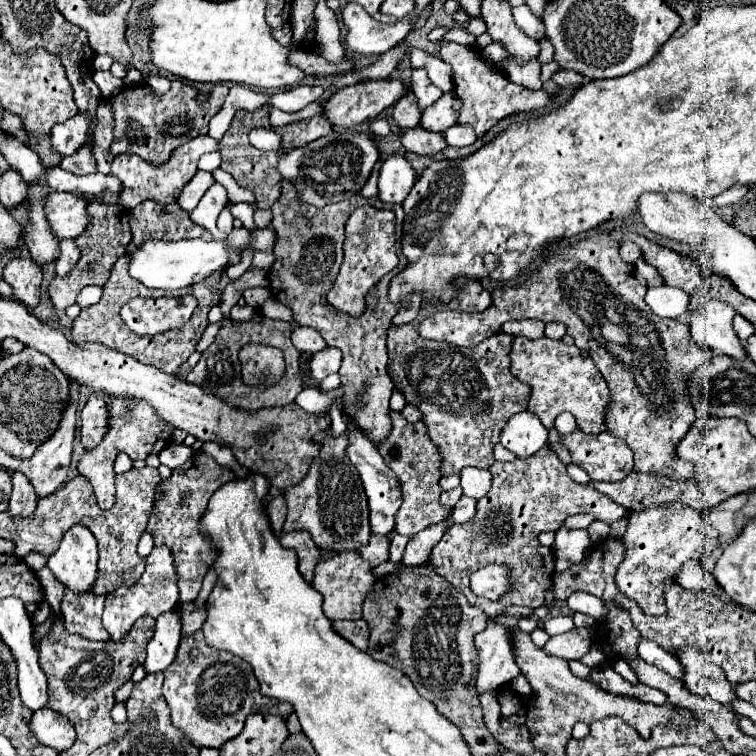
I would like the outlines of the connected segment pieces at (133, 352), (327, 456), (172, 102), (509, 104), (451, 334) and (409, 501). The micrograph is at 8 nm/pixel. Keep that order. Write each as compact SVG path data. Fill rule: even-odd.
M123 255L123 257L117 261L117 265L113 267L111 279L107 281L107 285L105 285L105 289L103 289L101 301L99 301L97 305L89 307L89 309L83 309L81 315L73 321L71 337L73 337L75 343L81 343L81 345L83 345L83 343L103 343L105 347L115 349L115 351L119 351L119 353L125 353L125 355L129 355L129 357L141 361L141 363L153 365L153 367L157 367L157 369L161 369L161 371L165 371L165 373L169 373L169 375L177 375L179 369L181 369L181 365L183 365L183 363L189 359L189 355L195 351L195 347L197 347L197 343L199 343L203 331L207 329L207 325L209 325L207 313L209 313L211 307L219 305L221 293L223 293L225 285L229 283L229 277L227 277L227 273L225 273L223 269L219 269L217 273L211 273L205 281L197 283L195 287L191 285L191 287L187 287L187 289L179 289L179 291L169 293L169 291L145 289L139 281L133 281L133 279L129 277L129 269L127 269L127 267L129 267L129 257ZM165 293L167 293L167 297L171 297L171 295L195 295L195 297L199 299L199 307L195 309L191 321L187 321L183 326L179 327L179 329L171 329L171 331L165 331L165 333L153 335L153 337L141 337L141 335L135 335L133 331L129 331L129 327L121 321L121 315L119 315L121 307L123 307L125 303L129 303L131 297L165 295Z
M325 429L317 433L315 441L319 443L319 457L313 459L313 465L309 467L305 481L301 481L301 485L289 485L289 489L283 491L287 503L287 519L283 531L309 531L317 545L333 545L333 551L357 551L371 537L371 527L367 495L363 491L355 465L347 457L347 431L341 437L333 437L331 429Z
M173 81L171 89L163 95L155 93L147 83L141 85L125 85L121 93L111 97L111 109L115 117L113 143L111 153L133 153L143 157L153 165L161 165L169 161L175 147L187 143L197 135L205 135L209 129L209 121L223 107L227 97L227 85L219 83L211 89L211 97L207 103L197 101L197 89L185 81Z
M441 43L441 59L453 67L453 91L461 99L461 111L457 123L461 125L471 125L477 133L477 137L483 137L493 125L497 125L501 119L511 117L515 113L531 113L539 111L553 101L553 93L539 89L539 91L529 91L521 85L511 83L501 71L495 69L495 65L485 63L485 59L479 55L477 49L463 47L459 43Z
M597 233L549 255L543 261L543 265L527 277L525 283L515 287L509 285L497 287L491 293L493 299L491 307L487 307L481 313L446 309L431 313L419 323L419 335L423 339L447 341L457 347L475 347L487 337L495 335L499 327L511 319L537 319L543 323L551 323L551 321L565 323L567 333L575 339L579 349L589 351L593 363L605 377L611 395L615 395L613 403L609 405L609 433L627 441L627 445L635 453L635 471L665 473L667 477L675 477L683 481L693 477L693 465L689 461L677 459L675 447L695 421L695 409L689 403L685 377L691 371L705 365L711 359L711 355L707 349L699 347L691 339L689 325L683 325L675 319L661 319L653 315L643 301L645 291L647 291L647 281L637 273L635 265L629 265L619 257L617 241L613 241L607 233ZM639 327L649 327L649 337L645 333L639 333Z
M391 411L391 419L393 419L393 431L379 445L379 453L381 453L383 461L387 463L387 467L397 475L397 479L401 483L401 491L403 491L403 505L395 517L395 521L397 521L395 531L401 535L407 535L407 537L413 537L419 531L427 529L429 525L447 521L453 511L445 509L439 501L439 495L443 491L439 485L441 457L439 457L437 445L433 445L433 441L427 435L425 423L411 425L401 413L395 413L395 411Z

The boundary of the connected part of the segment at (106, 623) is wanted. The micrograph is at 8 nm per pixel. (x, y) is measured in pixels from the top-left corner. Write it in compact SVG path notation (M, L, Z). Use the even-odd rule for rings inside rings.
M161 545L151 551L151 555L147 557L145 573L133 587L119 587L107 595L105 611L103 611L103 627L109 631L111 639L117 641L131 629L131 625L139 617L149 615L157 619L161 613L173 609L177 603L179 603L179 589L177 589L177 571L175 571L173 553L169 547Z

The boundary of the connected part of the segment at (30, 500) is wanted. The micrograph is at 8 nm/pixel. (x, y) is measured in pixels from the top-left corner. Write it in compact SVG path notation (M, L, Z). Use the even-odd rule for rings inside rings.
M15 471L11 479L13 479L13 493L11 493L11 501L9 501L9 513L13 517L17 517L17 515L29 517L37 507L37 495L33 491L33 485L21 471Z

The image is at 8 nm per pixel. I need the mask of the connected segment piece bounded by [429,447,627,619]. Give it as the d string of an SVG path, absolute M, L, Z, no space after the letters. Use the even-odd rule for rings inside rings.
M543 447L539 453L523 461L495 461L489 471L493 475L493 485L487 495L477 501L475 517L463 525L453 523L449 527L449 533L445 533L445 537L433 549L429 563L441 577L455 585L473 607L481 609L487 617L497 619L503 617L505 609L511 605L537 609L545 603L545 589L549 589L551 577L555 573L555 557L549 547L539 545L539 533L557 531L565 523L565 519L575 513L591 513L599 521L605 521L609 525L623 519L627 513L625 509L621 509L621 505L597 493L593 485L575 483L567 475L567 467L549 447ZM489 563L509 565L513 571L515 591L511 591L511 595L503 601L493 603L489 599L477 597L471 591L471 573Z

